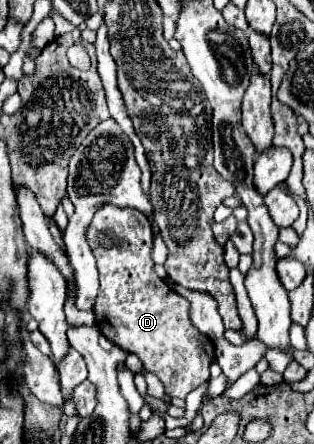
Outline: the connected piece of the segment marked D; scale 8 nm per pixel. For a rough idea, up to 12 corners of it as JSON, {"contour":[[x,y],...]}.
{"contour":[[105,204],[87,232],[99,330],[171,398],[213,344],[153,270],[151,222]]}

